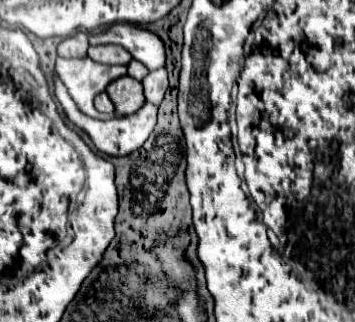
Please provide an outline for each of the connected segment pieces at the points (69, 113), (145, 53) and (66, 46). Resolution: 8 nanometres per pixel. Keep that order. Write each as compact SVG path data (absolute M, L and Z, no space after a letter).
M55 77L55 97L57 101L61 103L63 111L65 111L65 117L77 125L81 131L85 131L89 135L89 139L93 141L93 145L97 147L97 151L105 153L105 155L111 155L111 157L125 157L133 151L137 151L149 137L149 133L153 131L153 125L157 123L157 107L155 105L149 105L145 103L137 113L133 115L127 115L127 117L115 117L111 121L97 121L97 119L91 119L91 117L85 117L83 113L79 113L77 105L73 103L73 99L69 97L65 85L61 83L59 77Z
M111 25L101 33L89 33L91 45L107 45L115 43L121 45L131 53L131 57L143 63L149 71L159 69L165 65L165 45L163 41L151 33L149 29L141 29L135 25Z
M75 33L73 37L67 37L57 45L57 55L59 57L85 57L87 47L89 47L87 33Z

